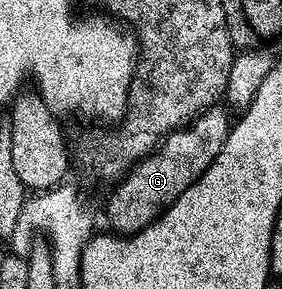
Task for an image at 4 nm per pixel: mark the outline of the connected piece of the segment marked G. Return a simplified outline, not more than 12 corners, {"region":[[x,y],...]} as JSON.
{"region":[[208,108],[138,160],[105,204],[134,236],[223,150],[231,119]]}

